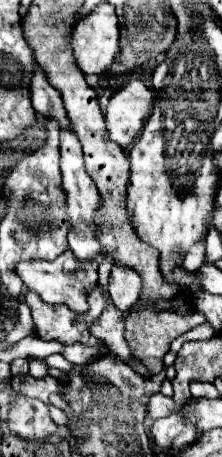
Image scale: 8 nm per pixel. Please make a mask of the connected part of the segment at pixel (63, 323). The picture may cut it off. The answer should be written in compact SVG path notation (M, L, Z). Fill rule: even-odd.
M99 288L89 294L89 312L77 314L65 304L47 304L37 296L37 292L27 292L25 302L31 308L33 322L37 328L37 336L41 340L59 340L61 344L81 342L85 346L101 344L97 338L89 334L89 324L97 320L105 308L105 296Z

